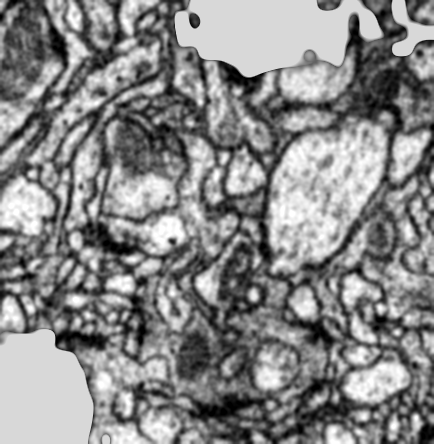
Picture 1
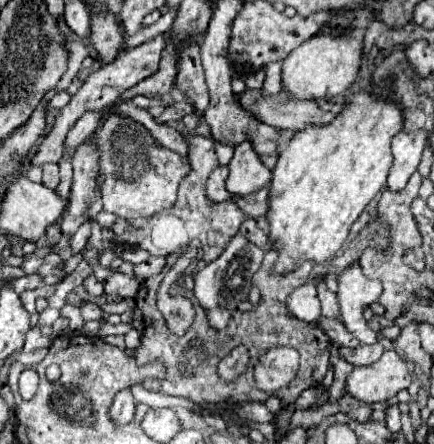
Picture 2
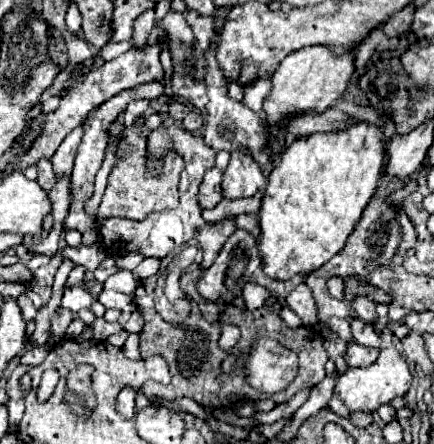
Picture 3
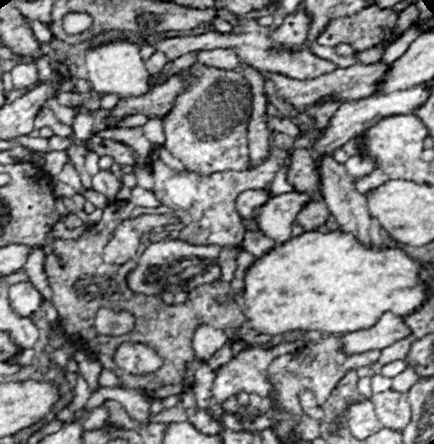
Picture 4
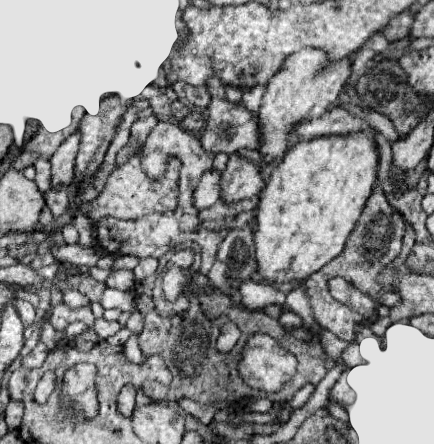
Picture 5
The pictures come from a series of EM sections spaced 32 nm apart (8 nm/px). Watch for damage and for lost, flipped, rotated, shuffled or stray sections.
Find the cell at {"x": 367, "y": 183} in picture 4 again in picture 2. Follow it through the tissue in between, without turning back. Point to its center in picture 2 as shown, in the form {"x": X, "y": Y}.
{"x": 271, "y": 87}

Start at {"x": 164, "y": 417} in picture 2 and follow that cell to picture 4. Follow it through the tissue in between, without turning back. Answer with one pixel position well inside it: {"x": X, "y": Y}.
{"x": 25, "y": 301}

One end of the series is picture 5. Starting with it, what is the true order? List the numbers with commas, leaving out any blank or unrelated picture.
5, 3, 1, 2, 4

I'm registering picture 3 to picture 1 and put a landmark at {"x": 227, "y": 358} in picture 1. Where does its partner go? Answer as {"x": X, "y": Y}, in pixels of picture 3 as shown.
{"x": 227, "y": 358}

